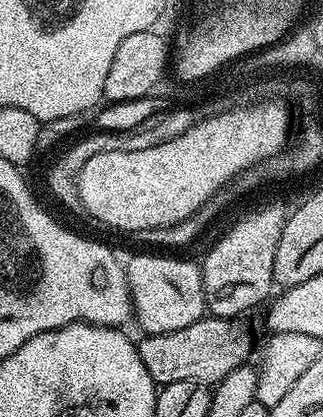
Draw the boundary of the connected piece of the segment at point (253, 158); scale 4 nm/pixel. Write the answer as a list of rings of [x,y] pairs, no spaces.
[[[283,102],[254,104],[251,107],[235,107],[232,111],[212,116],[196,123],[173,140],[142,148],[137,152],[106,152],[91,157],[76,175],[80,205],[100,223],[116,231],[149,231],[159,227],[173,227],[175,223],[191,220],[196,211],[230,179],[253,167],[261,159],[278,153],[289,142],[290,111]]]

